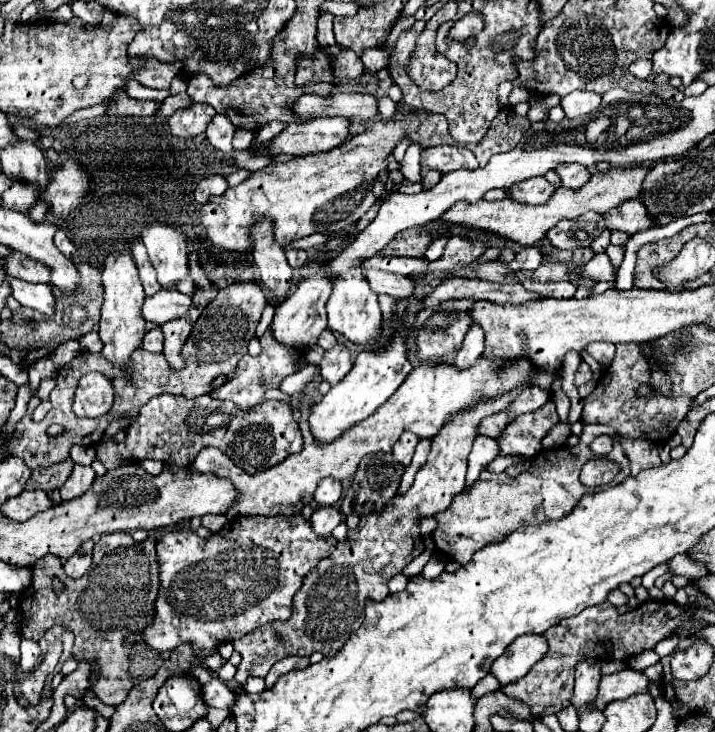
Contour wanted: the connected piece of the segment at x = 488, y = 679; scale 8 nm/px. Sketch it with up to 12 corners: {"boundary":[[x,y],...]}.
{"boundary":[[492,674],[484,678],[472,688],[476,698],[502,690]]}

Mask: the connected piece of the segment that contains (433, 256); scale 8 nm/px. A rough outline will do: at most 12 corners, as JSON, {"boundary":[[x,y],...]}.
{"boundary":[[436,238],[428,246],[424,260],[438,260],[448,238]]}

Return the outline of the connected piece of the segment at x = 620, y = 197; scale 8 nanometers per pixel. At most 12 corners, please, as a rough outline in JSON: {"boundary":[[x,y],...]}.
{"boundary":[[648,168],[594,174],[538,206],[460,202],[440,224],[460,224],[522,246],[558,220],[636,198]]}

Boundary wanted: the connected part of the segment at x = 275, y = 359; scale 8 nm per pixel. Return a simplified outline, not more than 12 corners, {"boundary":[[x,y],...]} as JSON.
{"boundary":[[268,330],[262,354],[244,356],[234,378],[212,390],[246,410],[294,374],[302,350]]}

